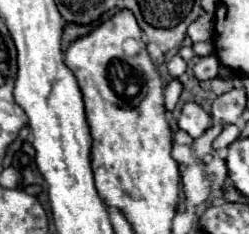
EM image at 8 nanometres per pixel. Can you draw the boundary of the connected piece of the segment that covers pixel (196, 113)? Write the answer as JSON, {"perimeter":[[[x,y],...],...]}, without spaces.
{"perimeter":[[[187,103],[181,111],[179,117],[179,129],[187,131],[193,139],[201,137],[205,131],[209,131],[213,127],[211,117],[197,105],[197,103]]]}

